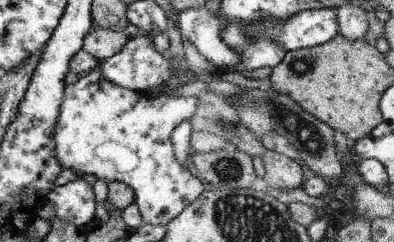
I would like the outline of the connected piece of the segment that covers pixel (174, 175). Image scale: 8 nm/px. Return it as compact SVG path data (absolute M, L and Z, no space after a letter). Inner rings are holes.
M97 68L82 76L78 76L74 84L65 85L63 100L59 106L55 130L53 130L53 158L61 168L69 168L73 172L91 174L99 180L126 184L134 194L142 221L148 225L164 226L172 218L179 216L181 210L195 202L203 188L199 178L191 169L179 166L173 154L171 131L181 120L189 120L195 110L195 97L170 97L157 94L151 96L149 91L129 90L119 84L111 84L101 76Z

